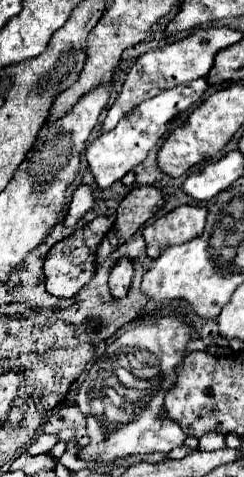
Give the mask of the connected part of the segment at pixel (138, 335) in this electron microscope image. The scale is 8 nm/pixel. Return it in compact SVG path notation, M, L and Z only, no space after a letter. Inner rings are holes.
M175 313L171 315L161 315L153 323L141 323L135 325L133 329L125 331L121 339L115 343L109 355L97 359L91 369L87 371L87 377L79 385L77 391L77 407L87 415L87 431L91 443L81 449L79 459L89 459L95 457L99 461L115 461L119 457L127 455L147 455L147 453L169 453L175 447L181 447L187 435L177 423L163 419L163 399L167 395L167 389L175 383L177 373L175 367L183 361L183 351L189 343L189 327L183 323L181 317ZM121 373L133 375L141 385L147 385L145 389L129 389L121 381Z

